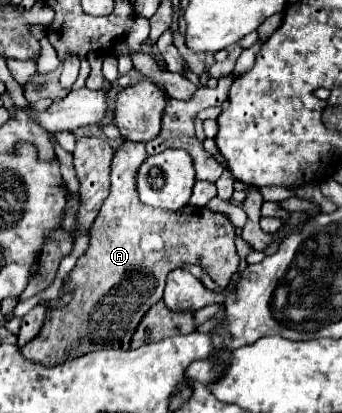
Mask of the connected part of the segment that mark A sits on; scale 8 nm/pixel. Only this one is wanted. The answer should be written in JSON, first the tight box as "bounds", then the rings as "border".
{"bounds":[21,140,239,366],"border":[[[125,140],[115,152],[113,164],[111,164],[111,192],[91,226],[91,244],[87,252],[77,260],[75,268],[69,274],[69,284],[63,290],[63,292],[67,290],[73,292],[73,300],[65,308],[53,310],[47,316],[47,322],[43,324],[43,330],[39,332],[37,342],[29,342],[27,346],[21,348],[21,354],[27,360],[43,366],[59,366],[67,362],[67,342],[69,342],[69,360],[99,348],[127,350],[131,334],[139,324],[139,318],[143,318],[143,314],[157,300],[161,300],[165,278],[171,270],[181,268],[185,262],[199,264],[203,270],[207,270],[207,274],[220,288],[227,288],[231,274],[237,272],[239,256],[233,250],[235,226],[225,214],[211,212],[207,208],[197,208],[191,204],[187,204],[177,212],[171,212],[171,210],[159,210],[159,208],[147,206],[139,200],[139,190],[135,182],[137,182],[137,170],[145,160],[147,160],[147,150],[143,142]]]}

